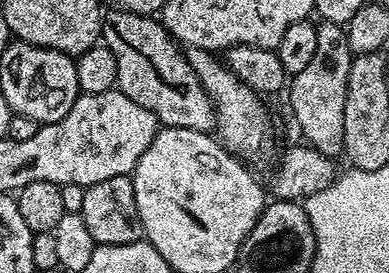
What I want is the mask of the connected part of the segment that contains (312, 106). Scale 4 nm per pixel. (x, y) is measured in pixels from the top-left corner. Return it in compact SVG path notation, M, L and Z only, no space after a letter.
M321 21L315 35L315 56L303 71L292 74L287 85L289 109L301 128L304 144L323 155L337 159L344 154L343 103L347 103L347 75L355 54L347 43L344 25Z

